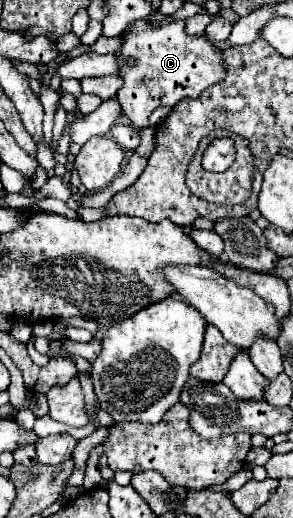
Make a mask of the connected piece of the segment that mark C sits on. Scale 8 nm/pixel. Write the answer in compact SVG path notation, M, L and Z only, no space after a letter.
M134 21L128 27L126 43L118 51L118 55L132 57L136 61L136 65L132 67L122 67L120 77L124 79L124 87L116 95L120 99L124 115L136 129L148 127L148 117L156 107L174 107L182 99L196 99L202 91L220 83L226 75L222 49L206 37L186 35L184 21L162 27L150 27L144 21Z

